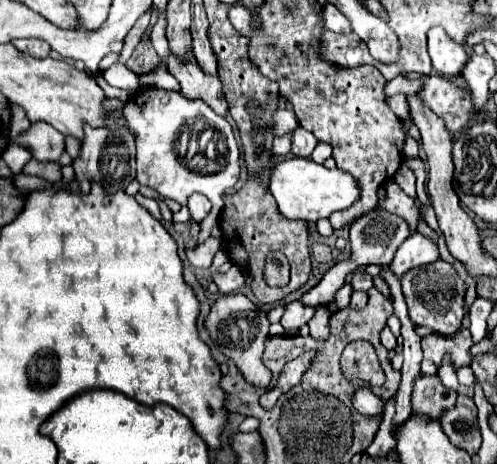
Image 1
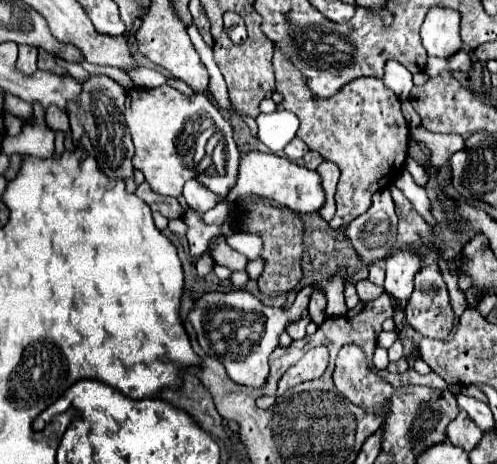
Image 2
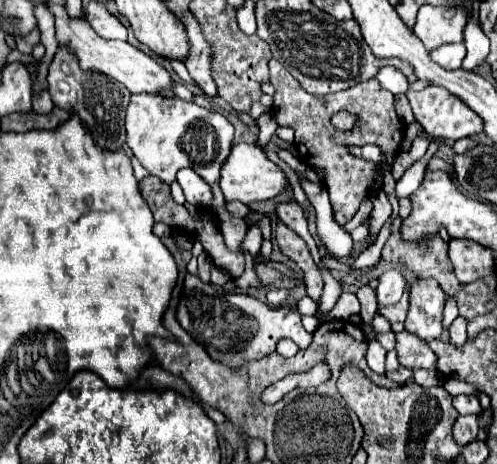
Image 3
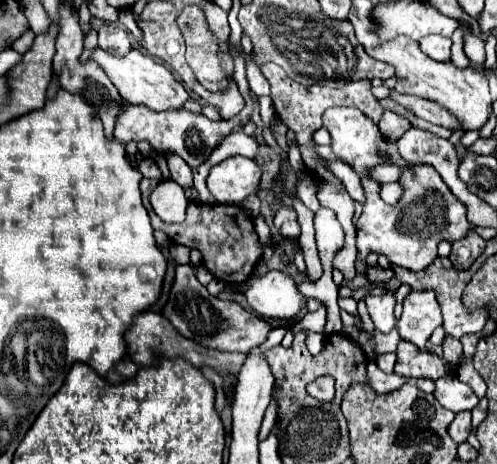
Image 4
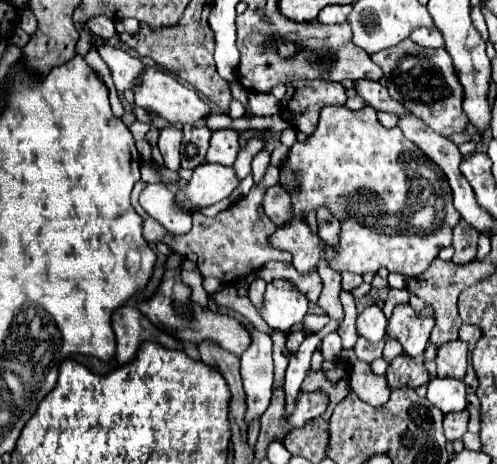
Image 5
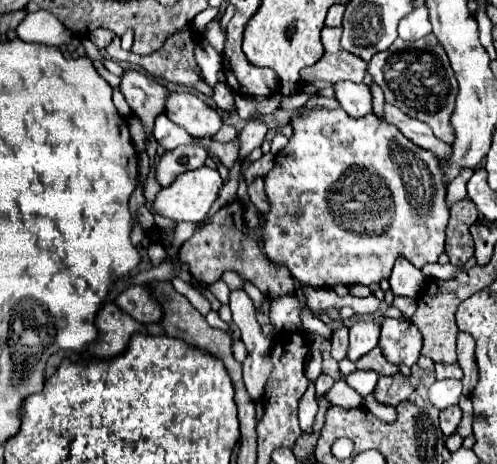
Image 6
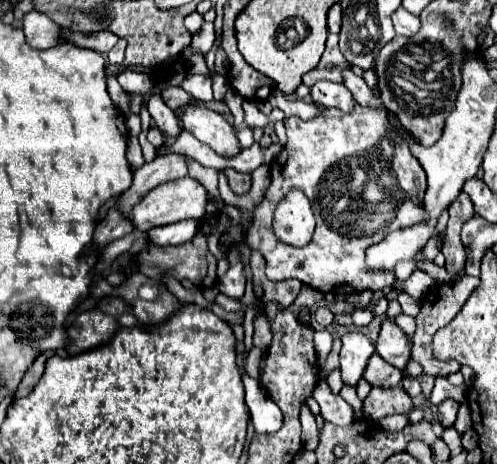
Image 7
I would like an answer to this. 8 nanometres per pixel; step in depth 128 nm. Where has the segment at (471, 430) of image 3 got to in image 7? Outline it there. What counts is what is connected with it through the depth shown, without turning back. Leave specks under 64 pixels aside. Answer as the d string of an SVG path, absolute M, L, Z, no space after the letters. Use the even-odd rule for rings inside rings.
M444 400L440 406L438 406L438 422L444 426L444 428L450 428L456 420L456 412L458 412L458 402L456 400Z

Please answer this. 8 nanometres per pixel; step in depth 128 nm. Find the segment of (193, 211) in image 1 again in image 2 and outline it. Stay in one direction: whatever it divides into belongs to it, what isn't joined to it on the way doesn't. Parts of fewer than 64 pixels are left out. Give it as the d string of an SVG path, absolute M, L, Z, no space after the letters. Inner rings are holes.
M188 180L184 184L184 198L186 198L188 206L200 214L208 212L210 208L214 208L218 204L218 198L212 192L208 192L204 186L200 186L200 182L196 182L196 180Z

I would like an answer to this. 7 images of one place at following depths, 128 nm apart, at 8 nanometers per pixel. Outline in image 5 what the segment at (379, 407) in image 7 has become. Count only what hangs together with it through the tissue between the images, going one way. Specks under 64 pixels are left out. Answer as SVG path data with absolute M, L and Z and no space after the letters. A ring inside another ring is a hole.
M402 352L400 356L396 356L390 362L390 368L386 372L386 378L388 378L388 384L390 384L392 390L404 388L404 386L418 388L422 384L428 384L430 372L424 368L422 362L416 362L416 358L406 356Z

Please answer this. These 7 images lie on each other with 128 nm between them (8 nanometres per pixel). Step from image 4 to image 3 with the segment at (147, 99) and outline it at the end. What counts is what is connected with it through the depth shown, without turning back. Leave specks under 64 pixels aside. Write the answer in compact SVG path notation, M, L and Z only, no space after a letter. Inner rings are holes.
M46 4L46 6L50 8L50 12L56 18L56 40L58 40L58 44L66 46L78 58L80 68L100 70L106 76L124 84L130 92L152 92L152 94L156 94L158 90L168 90L172 86L170 74L158 62L154 62L148 54L144 54L142 50L138 50L132 44L122 42L122 40L104 40L102 36L98 36L94 32L94 28L90 26L90 22L84 16L70 18L64 6L58 6L58 4Z

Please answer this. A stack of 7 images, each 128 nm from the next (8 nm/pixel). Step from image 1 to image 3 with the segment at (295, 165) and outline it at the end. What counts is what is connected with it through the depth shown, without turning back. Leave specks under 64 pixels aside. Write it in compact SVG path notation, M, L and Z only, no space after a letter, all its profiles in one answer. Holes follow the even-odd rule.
M236 144L222 166L222 178L220 178L220 188L226 200L238 200L244 204L250 204L254 200L270 200L282 194L290 186L286 172L274 164L266 152L256 146L256 144Z

